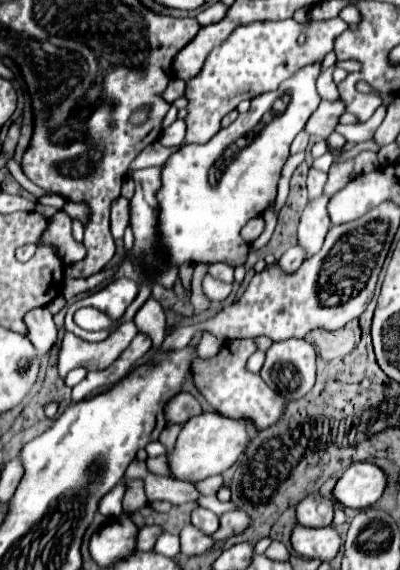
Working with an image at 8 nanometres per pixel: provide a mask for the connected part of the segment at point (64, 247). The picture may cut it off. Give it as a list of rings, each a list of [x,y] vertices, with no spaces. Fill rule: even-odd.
[[[62,210],[48,220],[48,230],[44,230],[40,242],[52,246],[64,264],[78,262],[86,256],[84,244],[76,242],[72,236],[72,218]]]

